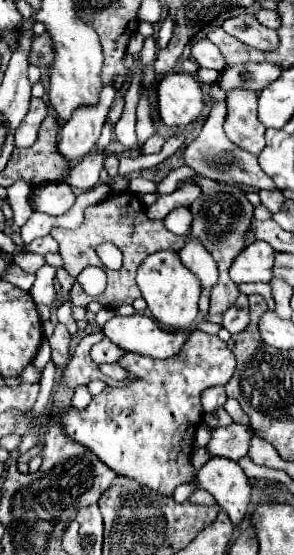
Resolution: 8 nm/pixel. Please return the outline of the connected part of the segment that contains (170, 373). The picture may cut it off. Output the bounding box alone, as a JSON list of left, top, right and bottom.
[59,330,235,496]

